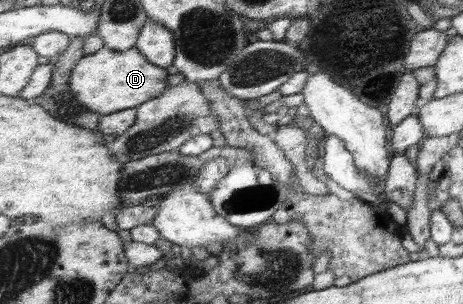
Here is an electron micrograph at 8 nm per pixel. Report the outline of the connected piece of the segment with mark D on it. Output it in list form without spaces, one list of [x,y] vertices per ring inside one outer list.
[[[103,46],[92,54],[85,54],[72,70],[69,86],[76,101],[88,111],[100,116],[137,109],[147,101],[160,97],[171,85],[159,85],[167,81],[167,71],[153,65],[136,47],[124,52]]]

